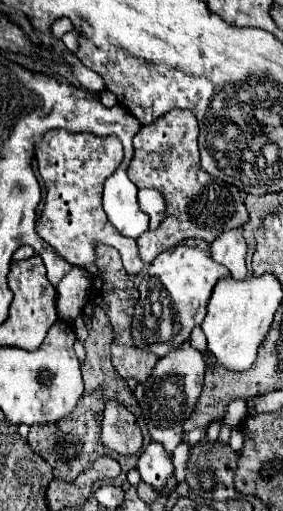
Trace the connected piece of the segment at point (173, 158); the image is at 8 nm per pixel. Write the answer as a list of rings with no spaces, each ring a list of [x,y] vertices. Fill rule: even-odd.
[[[172,110],[156,124],[142,126],[134,136],[134,158],[128,166],[128,178],[138,188],[154,188],[164,194],[166,218],[154,232],[144,232],[138,244],[138,256],[150,264],[166,248],[174,248],[182,240],[198,238],[212,242],[222,232],[242,228],[248,222],[248,212],[236,186],[222,182],[216,176],[204,174],[198,156],[198,120],[188,110]]]

